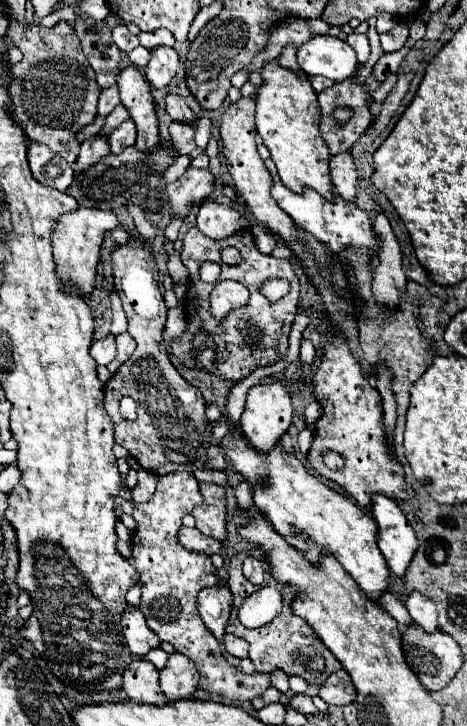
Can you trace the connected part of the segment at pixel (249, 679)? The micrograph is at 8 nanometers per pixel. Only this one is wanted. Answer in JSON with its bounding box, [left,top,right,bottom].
[131,471,271,701]

